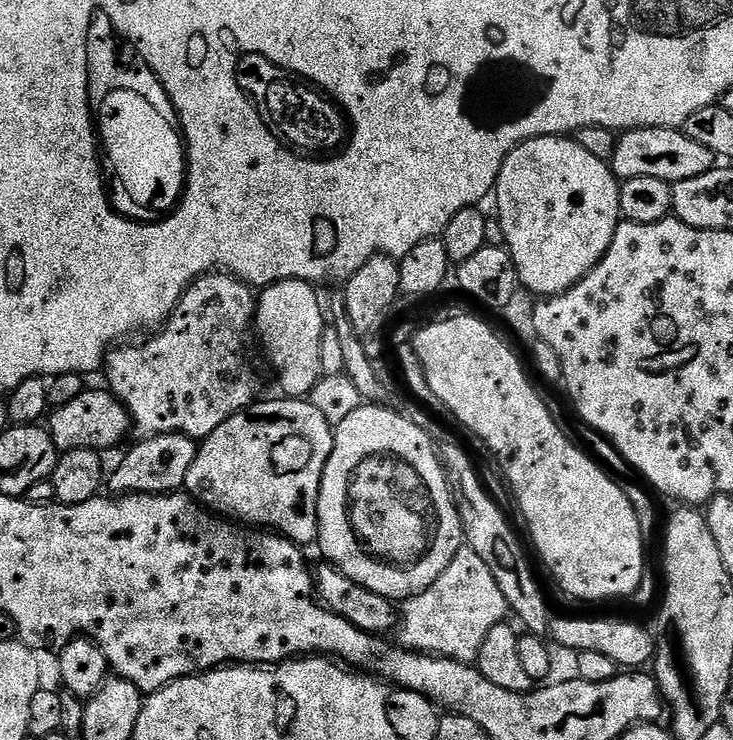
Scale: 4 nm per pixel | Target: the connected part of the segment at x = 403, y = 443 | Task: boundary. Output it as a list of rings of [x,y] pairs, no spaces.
[[[376,402],[365,403],[358,410],[354,410],[354,414],[350,414],[343,422],[335,425],[332,453],[326,462],[326,470],[322,474],[320,493],[316,503],[316,538],[318,549],[320,548],[321,554],[324,555],[321,557],[335,566],[339,572],[346,574],[346,578],[354,578],[358,586],[366,590],[374,590],[374,594],[382,594],[388,600],[403,602],[409,600],[411,596],[422,594],[427,588],[434,586],[434,582],[438,582],[446,566],[450,566],[454,554],[458,554],[458,550],[465,543],[464,527],[460,521],[456,503],[452,501],[452,495],[448,489],[448,479],[444,473],[444,463],[440,460],[437,441],[432,441],[426,429],[419,428],[414,421],[407,420],[402,413],[395,412],[392,408],[380,407],[384,406]]]

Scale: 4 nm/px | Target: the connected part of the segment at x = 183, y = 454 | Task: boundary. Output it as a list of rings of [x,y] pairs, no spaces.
[[[159,432],[156,436],[146,436],[137,439],[137,441],[137,444],[134,445],[133,448],[125,454],[124,461],[122,461],[121,464],[113,470],[113,472],[111,469],[110,475],[106,480],[107,487],[112,487],[113,489],[111,489],[111,491],[116,494],[135,494],[137,492],[175,492],[177,490],[183,489],[184,483],[186,482],[186,470],[190,470],[190,462],[194,462],[194,458],[196,457],[196,450],[198,447],[197,441],[193,440],[191,436],[183,436],[177,432]]]

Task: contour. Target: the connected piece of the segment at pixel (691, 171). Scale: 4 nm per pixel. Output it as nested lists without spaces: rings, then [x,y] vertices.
[[[629,128],[621,131],[610,161],[612,172],[621,182],[630,178],[662,178],[670,185],[686,178],[698,178],[698,174],[706,174],[713,166],[712,152],[675,128]]]

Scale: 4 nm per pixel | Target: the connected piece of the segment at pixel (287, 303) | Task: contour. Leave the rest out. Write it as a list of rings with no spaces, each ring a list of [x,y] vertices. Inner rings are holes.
[[[279,280],[270,284],[259,293],[254,313],[254,332],[260,335],[260,344],[280,379],[280,388],[285,397],[304,398],[313,390],[321,378],[318,362],[318,342],[322,342],[322,334],[326,327],[326,312],[322,307],[322,296],[315,292],[313,285],[306,280]]]

